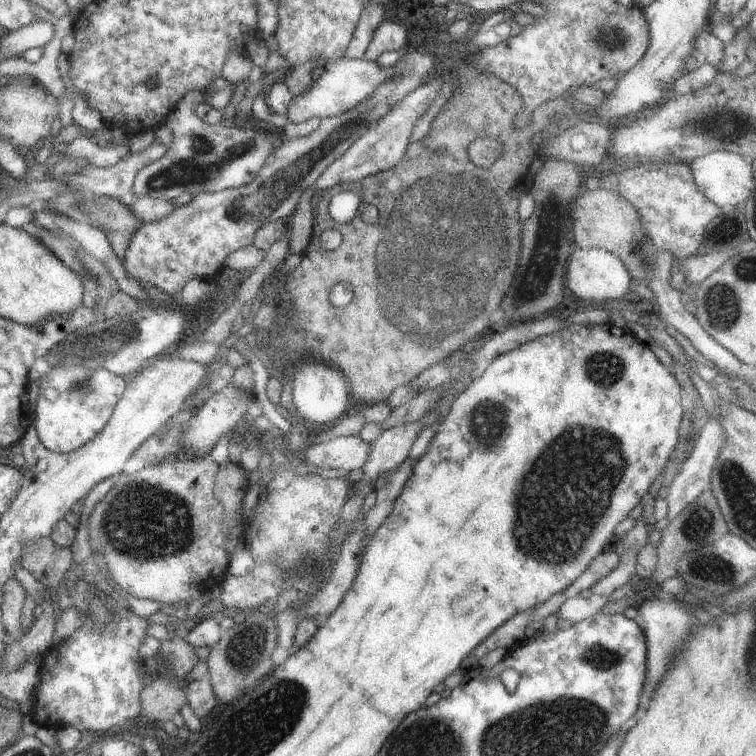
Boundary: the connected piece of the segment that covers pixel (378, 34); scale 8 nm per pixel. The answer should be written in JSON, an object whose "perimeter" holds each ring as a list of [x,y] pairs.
{"perimeter":[[[382,18],[371,35],[371,40],[363,52],[363,58],[376,60],[380,54],[401,48],[403,44],[406,44],[406,34],[407,24],[405,22]]]}

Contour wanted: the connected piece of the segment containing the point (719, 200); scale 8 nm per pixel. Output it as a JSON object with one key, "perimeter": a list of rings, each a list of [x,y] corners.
{"perimeter":[[[729,151],[709,152],[705,156],[695,157],[688,162],[688,166],[697,190],[709,202],[724,210],[734,208],[737,204],[744,204],[755,188],[755,178],[753,178],[750,162]]]}

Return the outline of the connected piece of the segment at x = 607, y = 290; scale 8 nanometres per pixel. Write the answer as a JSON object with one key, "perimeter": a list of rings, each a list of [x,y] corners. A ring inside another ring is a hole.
{"perimeter":[[[572,248],[566,260],[565,282],[567,288],[578,298],[603,302],[604,300],[615,300],[625,296],[631,290],[629,272],[623,266],[623,262],[610,252],[601,249]]]}

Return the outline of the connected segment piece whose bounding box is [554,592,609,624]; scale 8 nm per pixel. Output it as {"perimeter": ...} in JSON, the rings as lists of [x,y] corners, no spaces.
{"perimeter":[[[586,592],[564,600],[554,613],[556,617],[568,620],[572,624],[595,614],[608,603],[608,600],[608,596],[597,596]]]}

